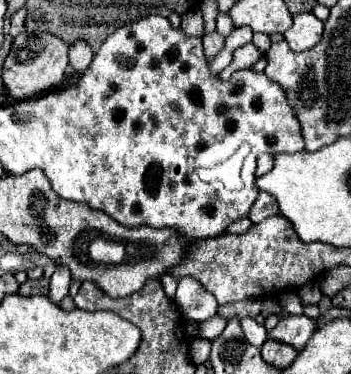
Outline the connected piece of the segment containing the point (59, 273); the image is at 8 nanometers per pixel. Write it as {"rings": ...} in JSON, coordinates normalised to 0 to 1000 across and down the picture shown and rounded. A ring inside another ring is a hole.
{"rings":[[[168,709],[145,741],[145,762],[140,762],[140,799],[151,810],[168,810],[191,778],[197,778],[197,757],[202,757],[202,730],[185,709]]]}

